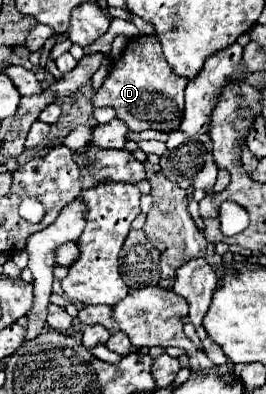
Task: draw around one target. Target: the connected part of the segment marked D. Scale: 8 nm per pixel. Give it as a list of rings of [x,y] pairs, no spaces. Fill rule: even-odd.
[[[139,35],[127,41],[125,53],[113,63],[111,73],[107,75],[103,87],[95,93],[93,105],[95,107],[113,107],[117,111],[117,117],[127,125],[129,131],[141,133],[147,129],[157,131],[175,131],[181,121],[181,109],[183,109],[183,91],[187,87],[187,81],[183,77],[175,77],[171,73],[171,67],[167,65],[159,39],[153,35]],[[163,99],[171,99],[175,107],[165,107],[161,103]]]

